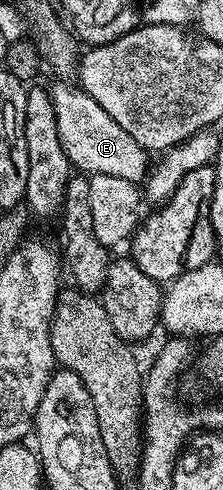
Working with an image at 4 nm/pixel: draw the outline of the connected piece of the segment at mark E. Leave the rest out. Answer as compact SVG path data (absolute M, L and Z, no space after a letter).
M69 83L57 84L61 85L55 86L54 89L50 88L48 94L55 111L55 127L59 131L59 143L63 143L63 151L67 153L70 166L85 175L102 173L115 175L115 179L127 179L134 183L144 182L151 168L150 154L142 149L139 143L135 143L135 139L131 139L131 135L127 135L127 131L123 131L123 127L119 127L119 123L115 123L115 119L111 119L111 115L107 115L107 111L103 111L103 107L95 103L95 99L91 99L91 95L81 92L80 88L74 86L72 88L67 85Z

